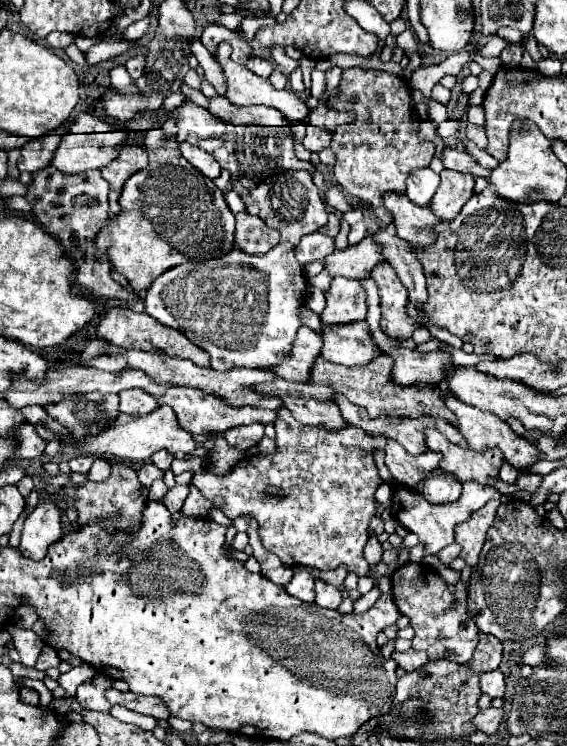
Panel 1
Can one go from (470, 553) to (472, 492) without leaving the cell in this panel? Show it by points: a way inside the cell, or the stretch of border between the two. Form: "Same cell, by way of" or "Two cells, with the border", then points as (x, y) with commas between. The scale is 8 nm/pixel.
Two cells, with the border (454, 542), (454, 528), (459, 523), (464, 523), (467, 519), (470, 519), (473, 511), (484, 507), (491, 499), (500, 500)

